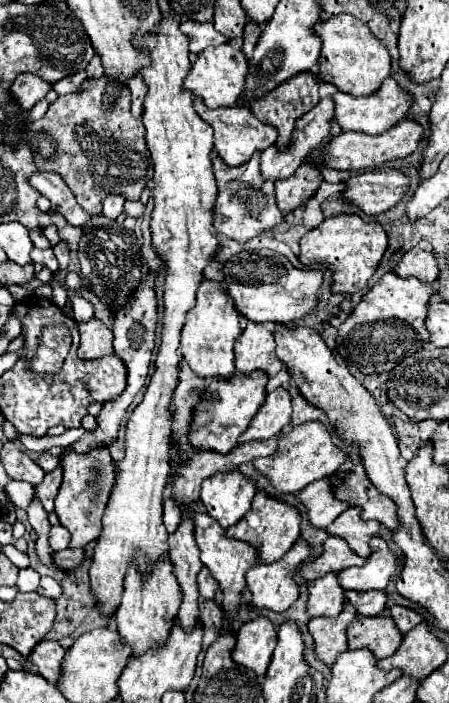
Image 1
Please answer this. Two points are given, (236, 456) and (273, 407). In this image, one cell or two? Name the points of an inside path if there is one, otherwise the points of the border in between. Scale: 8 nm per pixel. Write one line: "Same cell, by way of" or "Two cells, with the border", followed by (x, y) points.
Two cells, with the border (239, 443), (254, 440), (267, 440), (268, 438), (275, 436), (276, 434), (284, 434)

